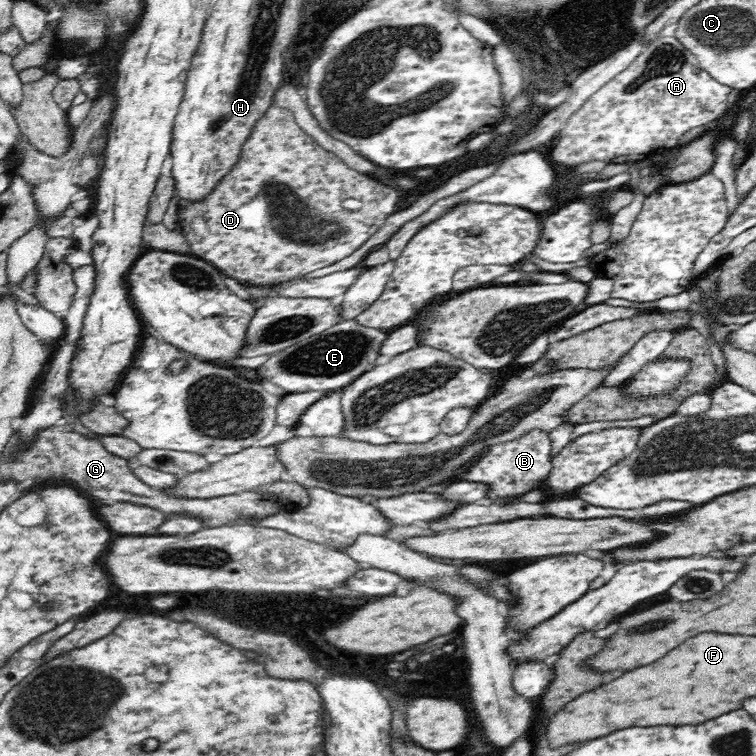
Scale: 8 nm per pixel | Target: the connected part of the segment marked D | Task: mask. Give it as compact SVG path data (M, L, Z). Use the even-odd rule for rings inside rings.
M270 106L264 116L254 124L250 138L244 142L242 152L238 162L232 166L232 170L216 184L216 188L202 200L181 200L179 204L179 215L176 220L176 230L186 237L186 243L190 247L191 254L212 263L219 271L226 274L230 278L235 278L242 284L249 286L269 286L288 283L289 281L300 279L304 274L314 272L318 268L336 264L342 258L350 256L354 250L358 250L382 224L390 214L396 211L400 196L394 188L380 184L378 180L368 178L366 174L354 172L352 168L348 168L343 160L338 156L334 156L332 152L324 150L300 125L295 121L295 116L290 110Z

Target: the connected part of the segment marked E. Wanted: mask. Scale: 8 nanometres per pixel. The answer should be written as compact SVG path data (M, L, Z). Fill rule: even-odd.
M343 320L340 324L314 334L305 341L266 356L263 367L256 369L266 382L284 388L286 393L301 393L317 390L337 391L352 384L358 376L372 370L382 358L381 349L387 331L364 327L356 320Z

